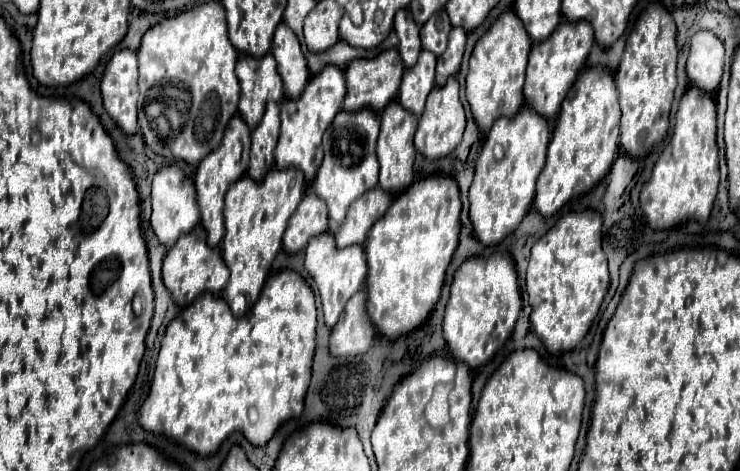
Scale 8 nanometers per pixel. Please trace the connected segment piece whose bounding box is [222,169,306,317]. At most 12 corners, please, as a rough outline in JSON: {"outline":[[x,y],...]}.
{"outline":[[302,171],[226,193],[224,295],[242,317],[302,201]]}

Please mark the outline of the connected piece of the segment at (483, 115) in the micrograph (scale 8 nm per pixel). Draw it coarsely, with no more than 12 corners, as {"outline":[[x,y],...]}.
{"outline":[[514,11],[476,43],[466,101],[482,135],[522,109],[532,41]]}

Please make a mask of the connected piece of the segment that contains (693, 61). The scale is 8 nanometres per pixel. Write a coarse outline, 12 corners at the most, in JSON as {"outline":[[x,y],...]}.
{"outline":[[712,31],[690,43],[686,73],[692,85],[716,93],[724,45]]}

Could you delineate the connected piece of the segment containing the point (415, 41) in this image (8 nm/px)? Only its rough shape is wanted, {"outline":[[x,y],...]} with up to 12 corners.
{"outline":[[406,9],[396,13],[394,31],[400,39],[404,65],[414,67],[420,27]]}

